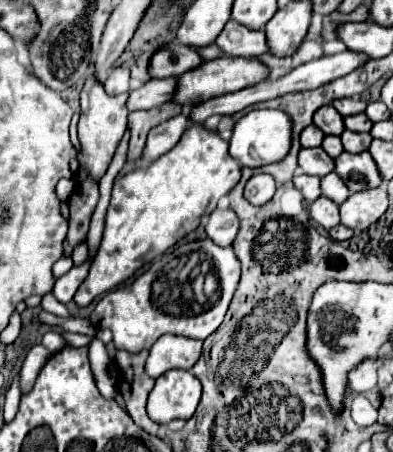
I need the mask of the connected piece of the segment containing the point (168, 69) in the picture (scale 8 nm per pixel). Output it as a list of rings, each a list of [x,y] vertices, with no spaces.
[[[170,44],[158,50],[150,60],[150,76],[152,78],[170,78],[180,76],[188,70],[194,70],[202,64],[202,58],[196,50],[190,50],[182,44]]]

